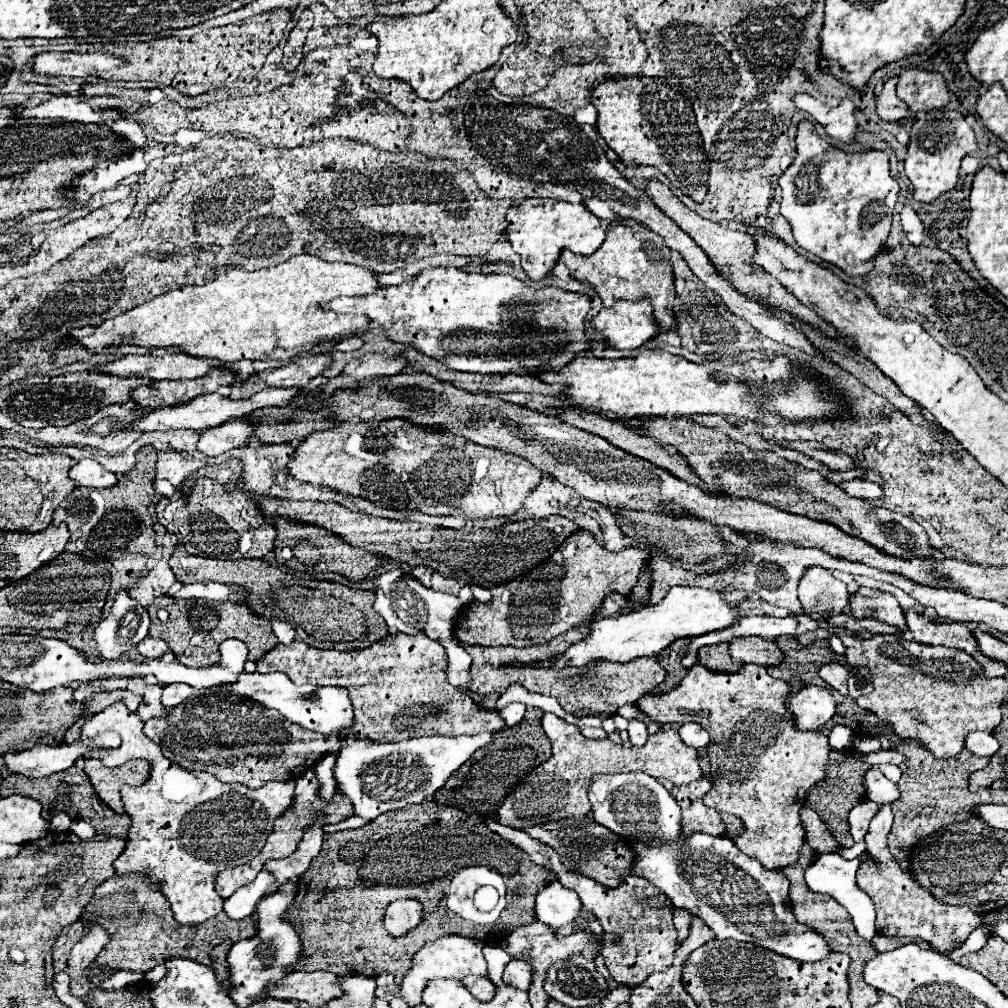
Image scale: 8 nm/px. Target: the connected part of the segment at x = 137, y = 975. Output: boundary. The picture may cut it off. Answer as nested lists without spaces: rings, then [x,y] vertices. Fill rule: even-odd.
[[[118,970],[104,982],[100,982],[100,990],[122,990],[128,986],[134,986],[144,978],[144,972],[130,972],[130,970]]]

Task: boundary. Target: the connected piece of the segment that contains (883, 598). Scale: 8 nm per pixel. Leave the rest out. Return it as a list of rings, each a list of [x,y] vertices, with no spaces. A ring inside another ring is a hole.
[[[860,588],[860,592],[850,602],[850,610],[852,610],[852,616],[858,620],[874,618],[884,624],[896,626],[900,632],[906,632],[904,610],[900,608],[898,600],[892,594]]]

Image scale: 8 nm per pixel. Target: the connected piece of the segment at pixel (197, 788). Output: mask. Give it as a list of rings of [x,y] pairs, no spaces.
[[[116,702],[88,718],[80,734],[82,740],[106,730],[116,730],[122,736],[120,748],[92,752],[92,758],[98,758],[108,768],[136,758],[146,758],[152,766],[146,784],[122,786],[122,802],[132,818],[132,826],[126,850],[116,858],[114,868],[118,876],[140,874],[158,884],[180,924],[202,924],[222,912],[224,900],[214,890],[214,876],[228,866],[246,864],[258,856],[272,832],[274,820],[294,800],[294,780],[268,782],[258,790],[250,790],[242,784],[224,784],[208,772],[188,772],[170,762],[160,746],[142,732],[142,726],[142,720],[124,702]]]

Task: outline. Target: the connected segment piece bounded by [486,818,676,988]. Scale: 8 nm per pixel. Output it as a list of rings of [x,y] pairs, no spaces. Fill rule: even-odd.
[[[486,818],[486,824],[492,832],[500,834],[504,840],[510,840],[514,846],[522,848],[532,862],[556,872],[558,880],[568,886],[568,888],[574,888],[582,900],[582,906],[592,912],[600,924],[602,924],[602,948],[600,948],[600,956],[604,958],[604,964],[610,972],[610,976],[618,982],[618,984],[628,984],[630,988],[642,984],[650,974],[654,972],[664,972],[666,968],[670,968],[670,962],[674,960],[674,950],[676,950],[676,928],[672,924],[672,910],[674,906],[670,904],[668,898],[664,898],[664,904],[662,906],[650,906],[646,904],[648,898],[660,898],[664,896],[660,892],[660,888],[656,888],[654,884],[648,884],[648,880],[644,878],[638,878],[638,876],[626,876],[624,882],[618,886],[618,888],[602,888],[600,882],[588,878],[588,876],[582,876],[582,874],[574,874],[570,872],[560,856],[546,844],[538,842],[536,838],[530,838],[526,832],[522,830],[514,830],[510,826],[502,826],[500,822],[496,820],[490,820]],[[618,910],[626,910],[622,914],[622,918],[618,920]],[[618,962],[620,966],[632,974],[632,976],[618,976]]]

